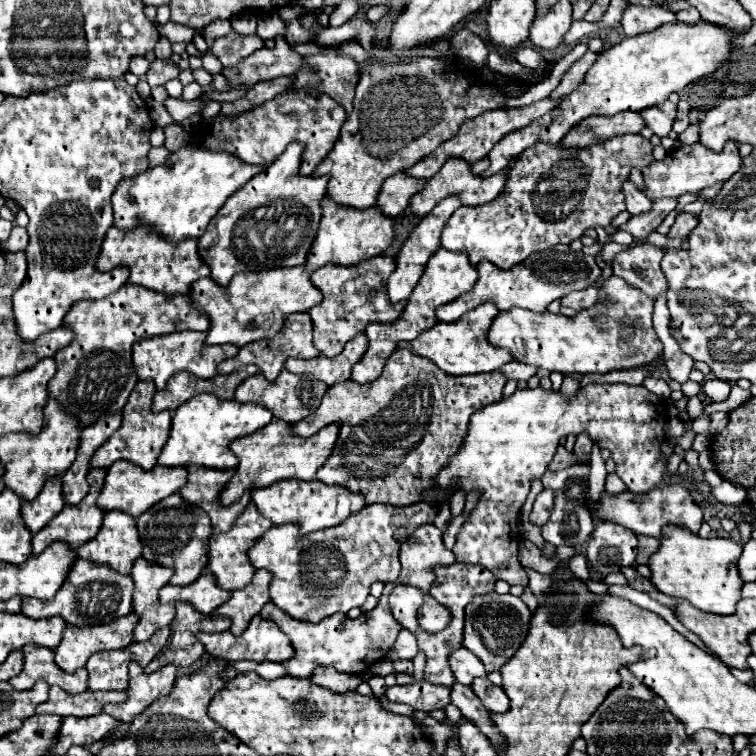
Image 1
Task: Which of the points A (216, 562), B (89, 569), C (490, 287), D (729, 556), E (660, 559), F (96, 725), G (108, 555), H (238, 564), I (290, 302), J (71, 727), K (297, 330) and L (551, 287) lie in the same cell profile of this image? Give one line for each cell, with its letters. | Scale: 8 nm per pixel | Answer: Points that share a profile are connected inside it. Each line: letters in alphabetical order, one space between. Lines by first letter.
A H
B
C L
D E
F J
G
I
K

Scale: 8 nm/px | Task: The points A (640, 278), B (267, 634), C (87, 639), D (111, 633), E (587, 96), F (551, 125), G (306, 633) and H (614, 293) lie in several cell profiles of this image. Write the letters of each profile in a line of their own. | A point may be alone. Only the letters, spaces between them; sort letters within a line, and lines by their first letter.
A
B
C D
E F
G
H

